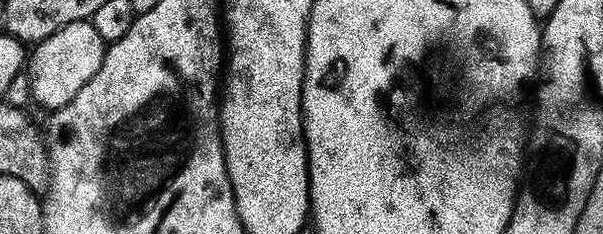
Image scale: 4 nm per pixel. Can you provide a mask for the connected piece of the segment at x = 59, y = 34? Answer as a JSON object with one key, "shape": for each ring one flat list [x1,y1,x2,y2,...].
{"shape":[[90,20,72,22,64,30,56,30,48,38,33,45,32,55,28,60,28,77,33,101,57,111,67,105,79,93,80,89,100,70,107,45,96,34,96,26]]}

